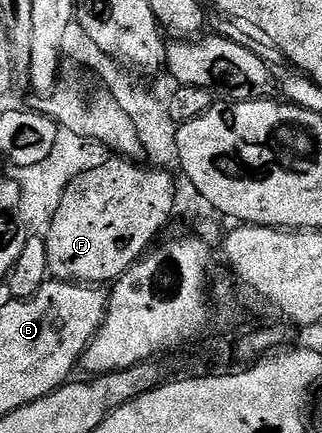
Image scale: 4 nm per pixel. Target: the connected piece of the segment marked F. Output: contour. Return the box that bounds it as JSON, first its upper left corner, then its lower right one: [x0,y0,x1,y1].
[45,156,175,287]

